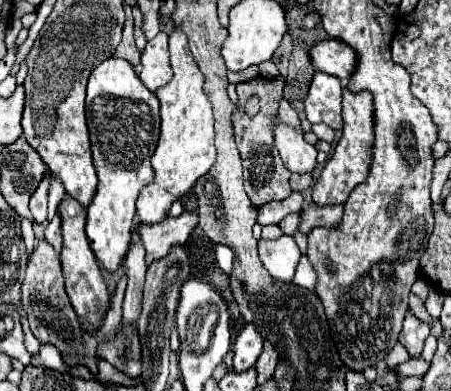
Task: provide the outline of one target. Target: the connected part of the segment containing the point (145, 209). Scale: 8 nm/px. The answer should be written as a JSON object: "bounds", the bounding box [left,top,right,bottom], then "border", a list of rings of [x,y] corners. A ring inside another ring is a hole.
{"bounds":[136,30,216,224],"border":[[[174,30],[170,34],[170,58],[172,58],[174,78],[156,92],[156,98],[160,100],[160,116],[162,116],[160,140],[152,156],[152,168],[156,172],[156,178],[150,186],[146,186],[140,192],[136,202],[136,214],[142,224],[158,224],[166,220],[170,206],[182,196],[190,194],[196,182],[206,172],[210,172],[216,160],[212,106],[202,90],[204,76],[192,58],[184,32],[180,30]]]}

